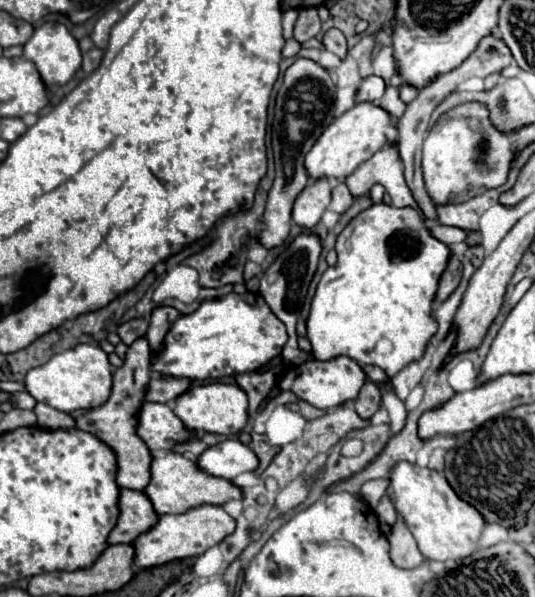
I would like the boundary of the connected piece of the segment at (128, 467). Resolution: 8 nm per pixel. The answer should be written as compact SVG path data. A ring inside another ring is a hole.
M145 338L135 340L129 346L127 358L119 370L113 372L113 392L109 400L89 410L87 414L77 418L77 428L95 434L99 440L109 444L117 454L117 484L121 488L131 490L145 490L145 484L149 484L149 464L151 464L151 452L147 444L137 436L137 422L139 422L139 410L145 404L145 394L149 386L149 370L151 370L151 352Z

